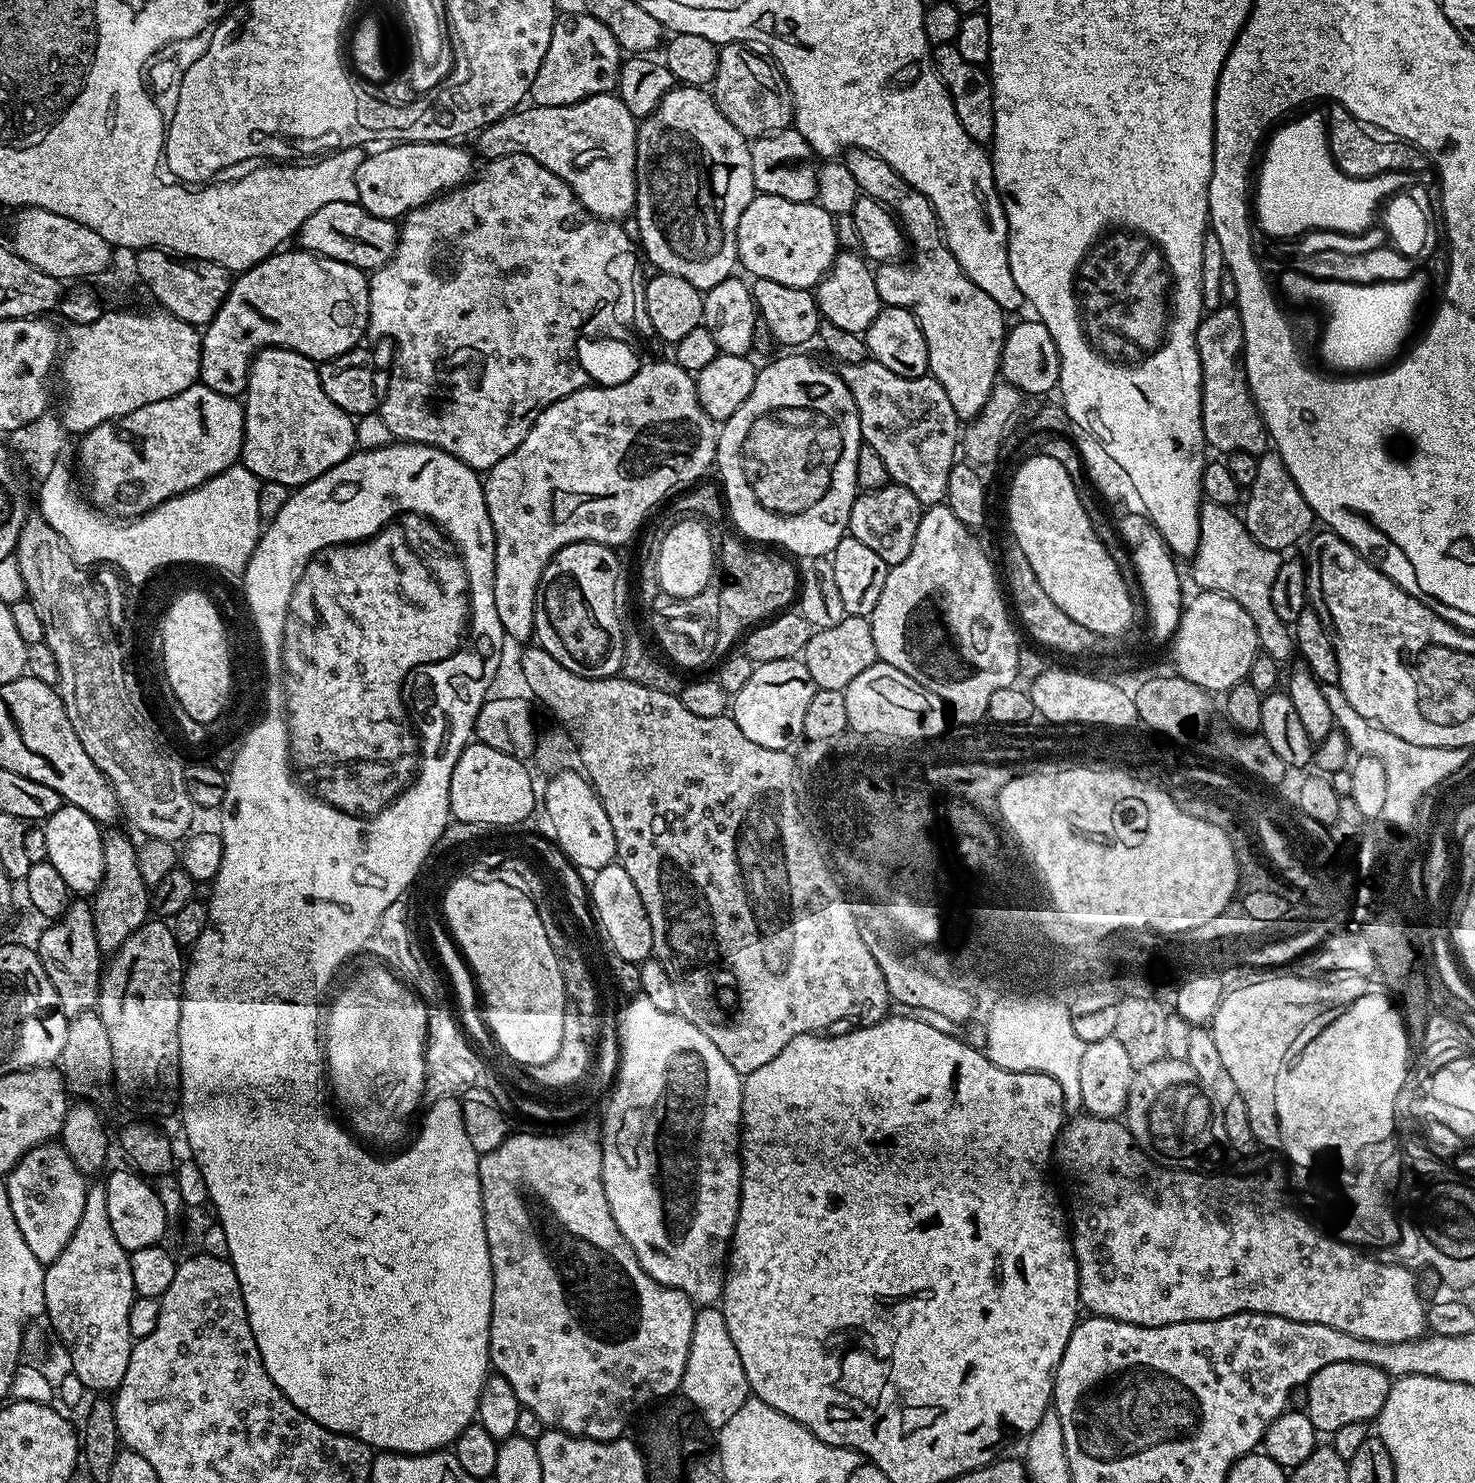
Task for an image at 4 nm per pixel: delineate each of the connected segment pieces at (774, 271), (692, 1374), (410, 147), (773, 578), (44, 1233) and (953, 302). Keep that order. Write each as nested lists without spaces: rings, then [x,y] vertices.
[[[757,194],[742,210],[736,231],[736,255],[739,267],[756,280],[782,282],[782,286],[815,289],[834,262],[838,245],[836,221],[816,202],[803,204],[786,198]]]
[[[704,1306],[697,1311],[690,1340],[690,1354],[687,1355],[686,1370],[683,1371],[681,1393],[691,1401],[704,1423],[712,1430],[719,1430],[734,1418],[734,1414],[750,1398],[751,1388],[742,1360],[738,1350],[734,1350],[734,1342],[726,1329],[724,1313],[719,1307]]]
[[[396,142],[384,146],[381,152],[365,155],[358,166],[356,185],[358,202],[367,212],[378,218],[399,221],[413,208],[435,200],[441,193],[450,192],[473,179],[473,153],[463,148],[460,142],[438,144],[413,144]]]
[[[724,536],[721,540],[719,537],[718,540],[718,564],[721,569],[724,567],[724,584],[719,585],[720,636],[716,639],[716,647],[720,650],[723,650],[727,644],[734,643],[736,635],[738,640],[741,634],[747,633],[753,626],[785,611],[791,605],[788,603],[791,600],[793,603],[798,596],[798,568],[791,559],[783,555],[771,556],[768,550],[749,546],[743,539],[732,536]]]
[[[45,1142],[27,1152],[7,1173],[6,1187],[14,1222],[18,1222],[22,1238],[26,1238],[26,1246],[30,1246],[45,1266],[58,1258],[82,1218],[86,1183],[80,1176],[83,1176],[81,1169],[70,1159],[67,1150],[56,1142]]]
[[[851,147],[843,153],[842,163],[850,170],[850,174],[854,176],[859,191],[866,196],[872,196],[880,204],[885,204],[887,208],[891,208],[896,219],[900,221],[901,228],[904,229],[904,235],[907,243],[910,245],[910,256],[912,252],[912,264],[904,264],[905,262],[884,262],[875,269],[876,285],[878,286],[878,298],[881,305],[890,308],[905,308],[910,314],[914,314],[914,318],[918,322],[918,326],[922,330],[922,338],[926,338],[926,354],[928,355],[928,372],[942,386],[942,390],[946,390],[946,398],[950,398],[950,406],[954,406],[954,414],[961,422],[969,422],[979,414],[983,406],[986,405],[990,392],[998,381],[998,373],[1000,371],[1000,355],[1004,349],[1004,338],[1006,335],[1006,314],[998,306],[998,302],[994,302],[994,298],[990,298],[990,294],[986,294],[986,290],[978,290],[978,286],[974,286],[974,282],[970,282],[970,278],[962,270],[962,266],[958,266],[958,258],[954,258],[954,254],[948,249],[948,243],[944,241],[944,229],[940,227],[940,220],[936,217],[934,206],[926,198],[926,194],[922,194],[914,186],[910,186],[901,176],[894,170],[894,166],[890,166],[882,158],[878,158],[873,152],[868,152],[865,148]]]

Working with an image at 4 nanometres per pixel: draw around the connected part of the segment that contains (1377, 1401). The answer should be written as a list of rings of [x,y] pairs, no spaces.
[[[1334,1362],[1330,1366],[1322,1366],[1322,1370],[1314,1373],[1306,1385],[1308,1391],[1306,1411],[1310,1422],[1315,1426],[1317,1433],[1331,1434],[1350,1422],[1375,1421],[1386,1402],[1389,1383],[1390,1378],[1385,1372],[1378,1370],[1378,1366],[1368,1366],[1366,1362]]]

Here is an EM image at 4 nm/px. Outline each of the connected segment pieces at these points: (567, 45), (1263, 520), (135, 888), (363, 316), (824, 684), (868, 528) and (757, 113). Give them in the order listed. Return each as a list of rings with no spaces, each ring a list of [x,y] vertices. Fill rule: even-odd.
[[[587,14],[579,15],[561,15],[557,19],[550,38],[550,50],[546,50],[546,58],[542,58],[538,74],[534,74],[530,91],[533,105],[576,104],[587,96],[612,92],[617,87],[622,63],[622,51],[618,42],[598,18]]]
[[[1269,450],[1259,457],[1258,475],[1251,488],[1247,489],[1243,508],[1242,519],[1250,534],[1262,546],[1281,554],[1287,553],[1287,548],[1294,547],[1300,539],[1303,541],[1313,531],[1312,507],[1306,498],[1302,498],[1302,490],[1298,490],[1294,478],[1290,478],[1290,470],[1286,470],[1282,458],[1275,450]]]
[[[116,830],[103,833],[104,873],[90,900],[96,942],[104,954],[115,954],[122,942],[126,942],[126,938],[130,938],[130,934],[142,927],[150,916],[150,886],[142,882],[142,874],[138,871],[137,845],[132,844],[126,833],[112,831]]]
[[[277,250],[271,256],[267,256],[262,262],[258,262],[252,268],[239,273],[231,281],[226,298],[220,304],[218,314],[214,314],[214,318],[203,329],[200,337],[200,378],[199,383],[205,384],[210,390],[218,390],[218,394],[240,398],[245,395],[248,387],[248,367],[252,365],[252,359],[257,352],[269,346],[278,348],[289,348],[295,352],[302,352],[309,360],[313,362],[323,362],[334,358],[338,354],[348,352],[351,348],[357,347],[361,343],[360,339],[365,339],[368,330],[368,282],[369,277],[366,275],[365,269],[355,268],[346,262],[338,262],[334,258],[326,258],[319,256],[316,252],[305,252],[303,250],[295,250],[296,252],[284,252],[288,250]]]
[[[845,614],[838,626],[813,631],[808,645],[804,647],[802,659],[806,670],[810,670],[810,678],[814,678],[817,688],[843,692],[850,682],[854,682],[854,678],[858,678],[858,674],[862,674],[862,670],[877,663],[871,619]]]
[[[888,483],[873,492],[860,492],[854,506],[850,510],[848,532],[858,542],[870,546],[882,562],[888,567],[898,565],[906,554],[910,554],[910,546],[914,546],[914,534],[918,534],[918,522],[922,515],[922,506],[910,490],[901,484]]]
[[[747,42],[725,44],[719,49],[710,95],[734,130],[743,136],[769,136],[771,132],[781,132],[793,123],[792,95],[779,66],[767,51],[757,50]]]

